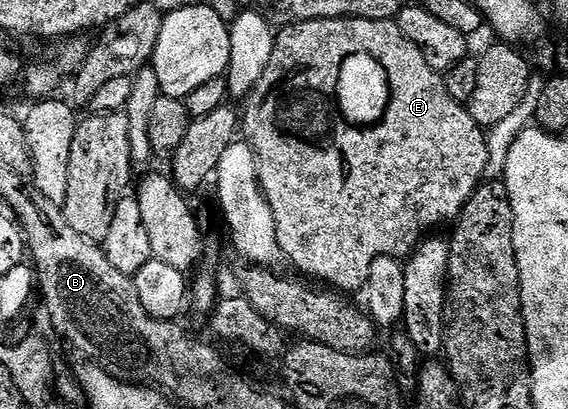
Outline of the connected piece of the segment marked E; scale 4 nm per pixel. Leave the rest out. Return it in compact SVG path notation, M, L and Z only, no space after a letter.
M322 19L282 28L275 37L273 57L269 57L269 65L265 65L261 81L257 81L254 91L246 96L245 103L247 112L244 110L241 115L241 131L245 141L254 149L255 158L259 160L259 188L263 190L273 213L282 258L288 259L297 270L328 283L331 286L328 288L339 293L362 292L367 286L373 261L379 257L406 260L434 232L431 231L434 227L458 220L471 194L484 182L487 173L489 149L484 128L473 121L470 110L464 104L449 97L446 78L431 68L429 61L425 61L425 53L421 53L421 49L417 49L417 45L413 45L405 33L401 33L395 19Z

